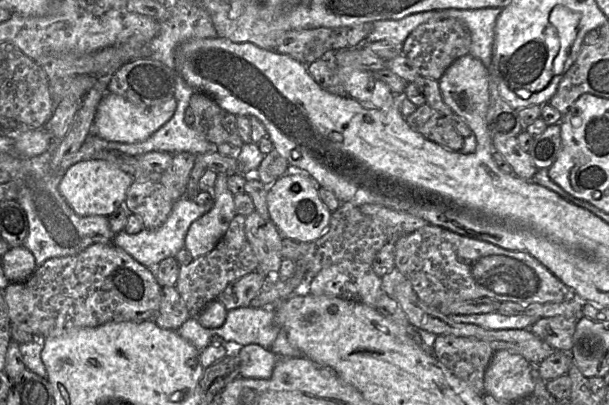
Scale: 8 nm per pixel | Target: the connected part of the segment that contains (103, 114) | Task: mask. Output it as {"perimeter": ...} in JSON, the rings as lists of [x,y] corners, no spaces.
{"perimeter":[[[107,92],[98,104],[93,123],[93,133],[106,141],[119,143],[141,142],[169,121],[176,107],[177,102],[174,98],[161,105],[142,107],[119,95]]]}

